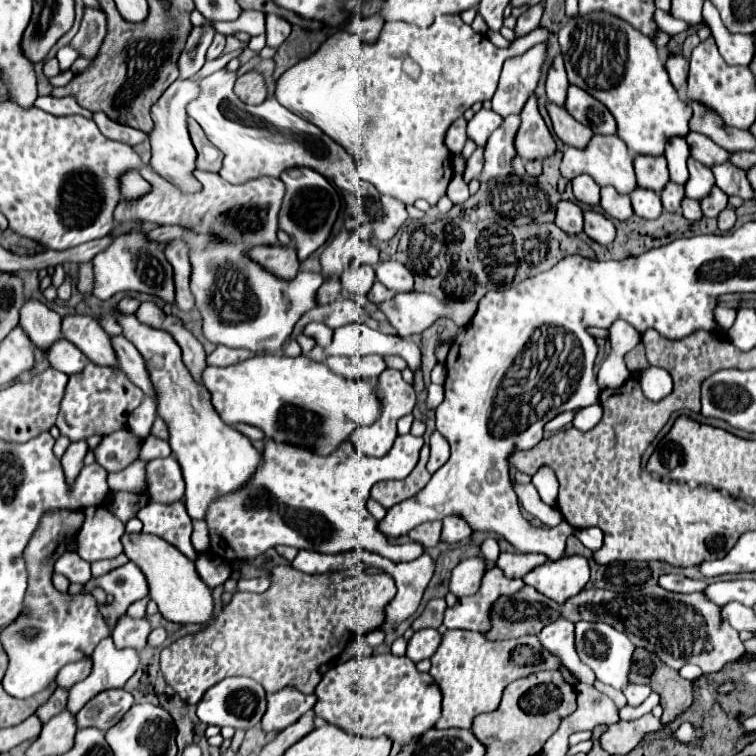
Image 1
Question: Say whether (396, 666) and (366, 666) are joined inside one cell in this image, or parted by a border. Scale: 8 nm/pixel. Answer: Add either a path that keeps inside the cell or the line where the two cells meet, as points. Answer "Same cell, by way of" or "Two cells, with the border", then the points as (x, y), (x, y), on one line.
Same cell, by way of (371, 665)

